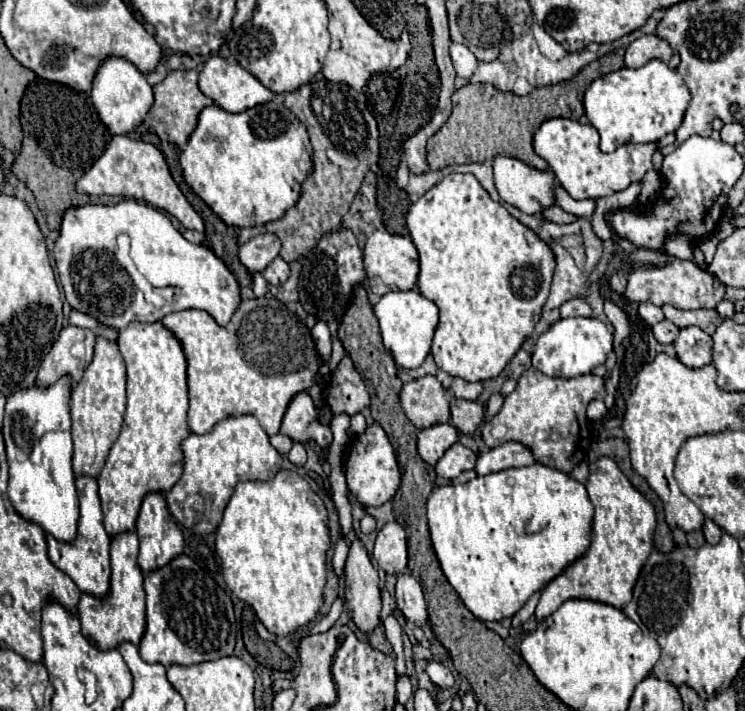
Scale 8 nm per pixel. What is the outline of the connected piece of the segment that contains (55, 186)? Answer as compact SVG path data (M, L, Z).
M24 138L22 142L22 150L18 154L18 158L14 160L12 164L12 172L34 192L36 196L36 204L40 208L40 212L44 214L48 226L52 230L58 230L60 228L60 222L62 222L62 214L66 208L72 208L72 206L84 206L84 204L116 204L120 202L122 198L120 196L90 196L90 194L78 194L74 190L74 176L68 172L68 170L62 170L60 166L56 166L48 156L46 152L36 144L34 138Z

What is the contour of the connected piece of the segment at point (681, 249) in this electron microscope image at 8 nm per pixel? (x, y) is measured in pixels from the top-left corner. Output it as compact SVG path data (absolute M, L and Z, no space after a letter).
M670 236L664 242L664 254L682 260L694 260L694 242L688 236Z

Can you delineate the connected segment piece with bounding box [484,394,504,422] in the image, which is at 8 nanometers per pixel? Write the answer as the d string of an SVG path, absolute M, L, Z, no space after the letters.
M492 394L492 396L490 396L488 406L486 406L486 416L484 416L484 420L486 420L486 422L490 422L490 418L500 410L502 402L504 402L504 396L500 396L500 394Z

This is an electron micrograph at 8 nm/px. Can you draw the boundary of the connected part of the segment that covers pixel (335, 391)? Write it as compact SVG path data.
M348 356L340 362L338 370L332 374L332 380L326 388L326 396L334 414L346 412L354 416L356 412L370 404L364 380Z

